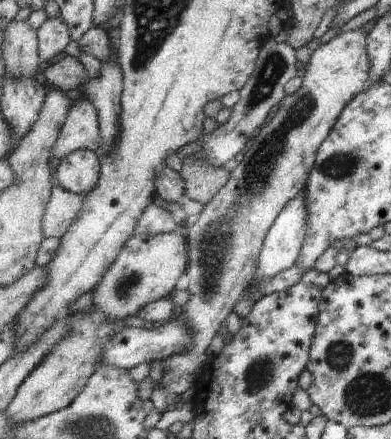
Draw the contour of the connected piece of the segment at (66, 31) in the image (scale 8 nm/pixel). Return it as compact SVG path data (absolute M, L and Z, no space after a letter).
M61 16L50 19L37 30L39 39L39 56L41 61L52 60L66 50L66 46L73 41L70 26Z

